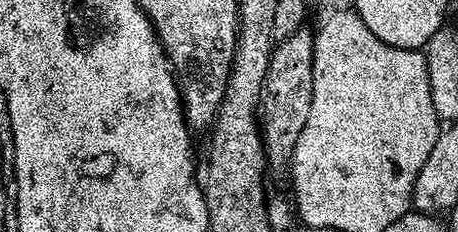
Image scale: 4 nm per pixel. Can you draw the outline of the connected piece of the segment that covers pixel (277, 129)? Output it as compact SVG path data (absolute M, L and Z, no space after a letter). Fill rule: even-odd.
M302 27L272 48L269 71L265 71L265 83L259 96L259 119L263 135L263 152L267 155L268 166L273 170L288 164L294 158L297 139L309 119L309 107L313 103L313 47L315 33Z

